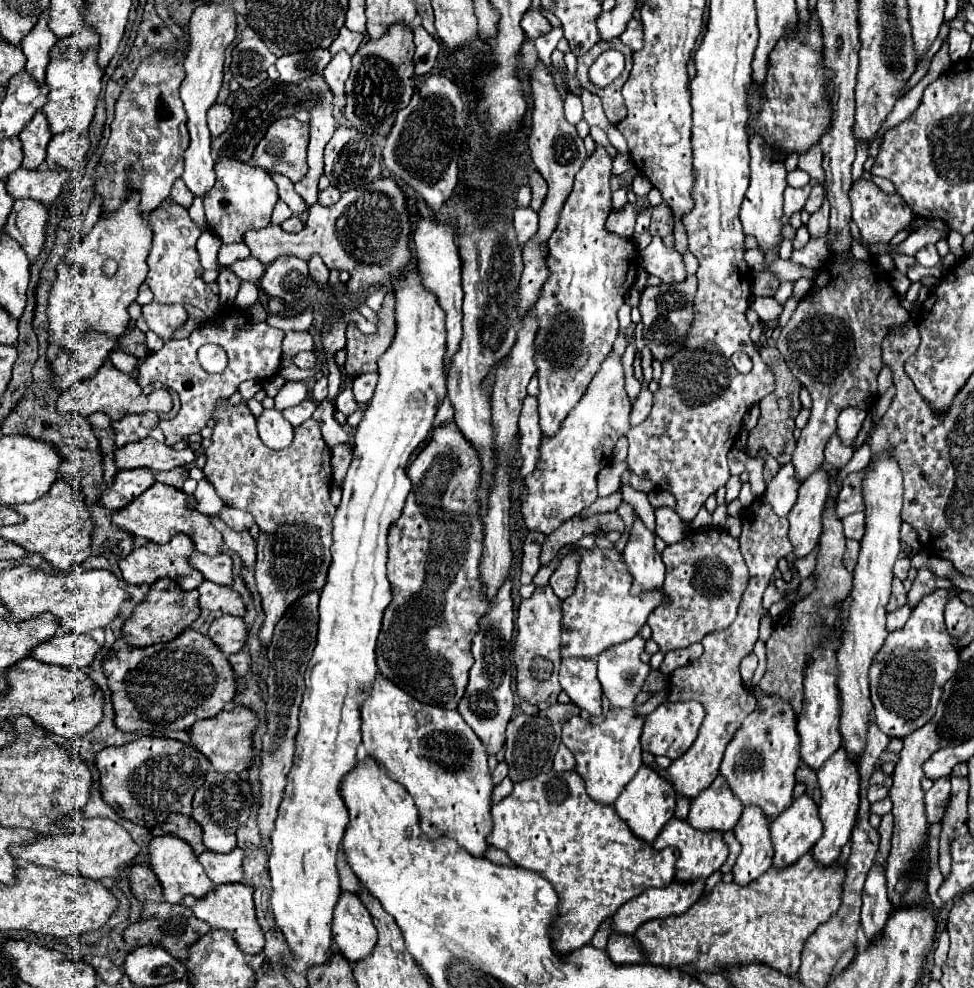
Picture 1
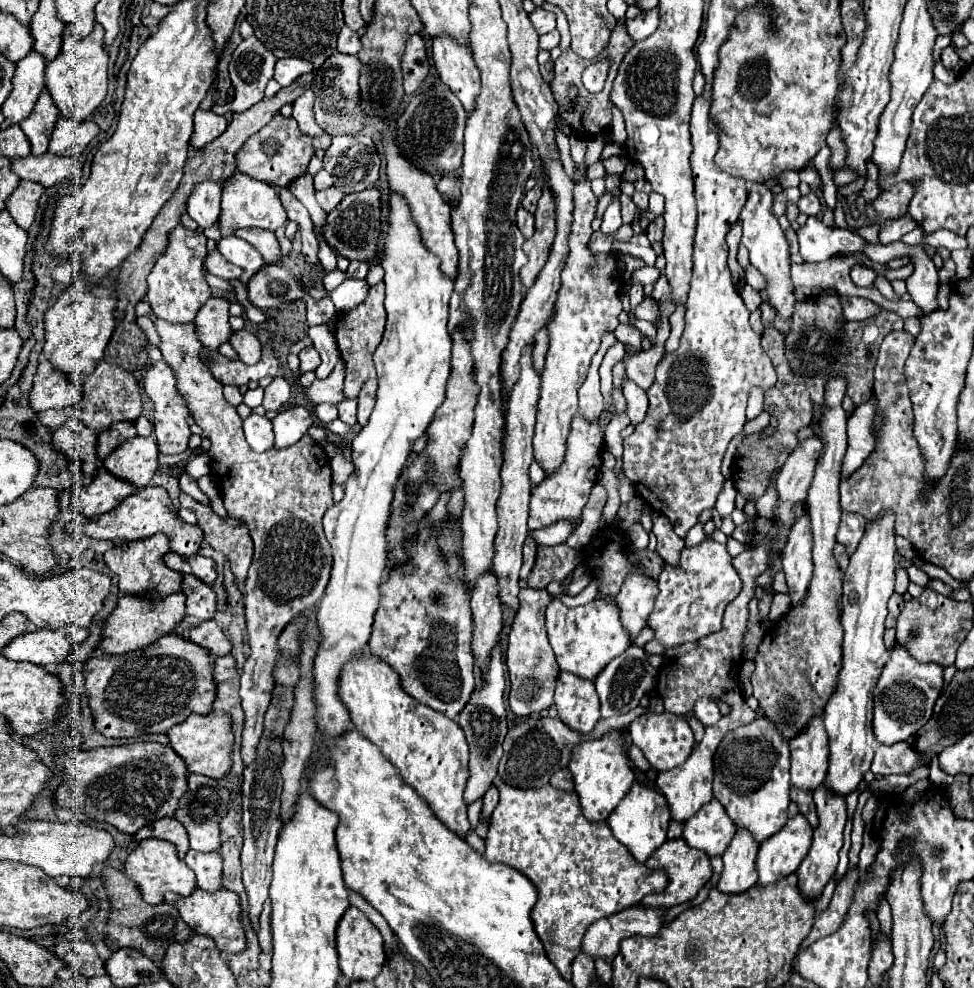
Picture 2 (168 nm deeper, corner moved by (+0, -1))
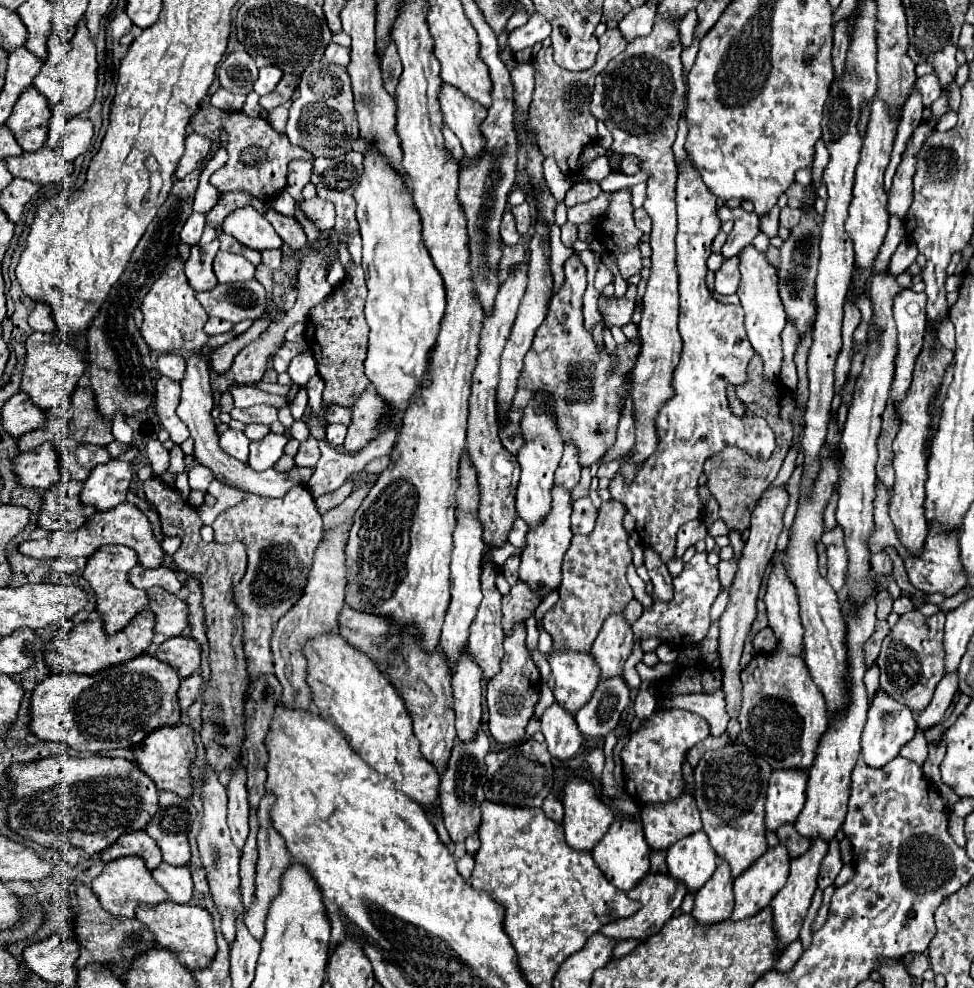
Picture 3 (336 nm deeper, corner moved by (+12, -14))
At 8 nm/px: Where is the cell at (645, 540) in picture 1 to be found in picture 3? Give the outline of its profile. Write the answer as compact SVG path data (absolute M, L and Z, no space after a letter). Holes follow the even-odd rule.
M611 615L607 623L603 623L591 655L601 671L601 681L611 679L623 673L623 665L633 649L633 631L623 615Z

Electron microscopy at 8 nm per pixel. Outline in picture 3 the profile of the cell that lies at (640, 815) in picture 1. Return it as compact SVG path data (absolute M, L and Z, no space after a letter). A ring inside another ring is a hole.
M617 817L611 825L611 829L607 831L607 835L595 845L595 849L591 851L593 861L597 863L597 867L601 869L601 873L621 891L629 891L633 889L647 873L649 873L649 855L651 849L647 847L645 839L643 839L643 827L639 821L631 819L631 817Z

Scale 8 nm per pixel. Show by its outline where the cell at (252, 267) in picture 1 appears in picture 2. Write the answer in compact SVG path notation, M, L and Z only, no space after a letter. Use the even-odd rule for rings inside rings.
M217 250L211 252L211 254L207 254L207 258L205 258L205 266L207 266L207 270L209 270L211 274L215 274L215 276L219 276L219 278L225 278L225 280L239 278L239 276L243 274L241 268L233 266L231 262L227 262Z

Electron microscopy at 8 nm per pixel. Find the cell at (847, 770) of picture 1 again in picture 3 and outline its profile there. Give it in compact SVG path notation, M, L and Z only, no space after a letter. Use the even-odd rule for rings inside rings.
M811 843L811 851L807 851L807 855L803 855L803 859L793 859L791 861L791 873L789 873L785 887L771 901L775 935L777 935L779 943L783 943L783 945L793 943L799 935L799 929L801 929L803 919L807 915L807 909L811 905L811 897L817 889L817 875L819 875L819 867L821 867L825 853L827 853L827 843Z

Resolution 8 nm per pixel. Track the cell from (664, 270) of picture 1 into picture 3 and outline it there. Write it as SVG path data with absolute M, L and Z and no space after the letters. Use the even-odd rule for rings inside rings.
M627 397L627 403L623 407L623 415L617 427L617 441L607 449L607 453L599 459L599 463L607 463L623 457L633 449L633 445L635 445L635 421L631 415L631 397Z

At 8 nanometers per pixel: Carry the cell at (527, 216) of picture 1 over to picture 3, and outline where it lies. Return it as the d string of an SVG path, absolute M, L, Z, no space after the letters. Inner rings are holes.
M505 209L505 213L503 213L501 239L503 239L503 243L507 243L507 245L515 245L515 243L519 243L519 239L521 239L519 233L517 233L517 229L515 229L515 219L513 219L513 215L511 215L509 209Z

